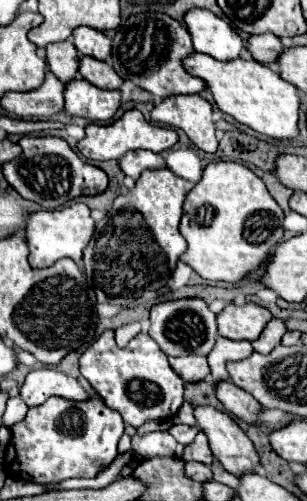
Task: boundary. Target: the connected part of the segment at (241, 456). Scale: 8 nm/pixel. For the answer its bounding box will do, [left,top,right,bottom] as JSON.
[194,406,260,478]

